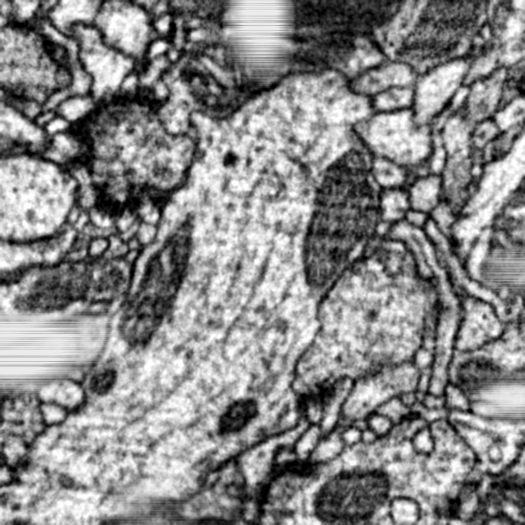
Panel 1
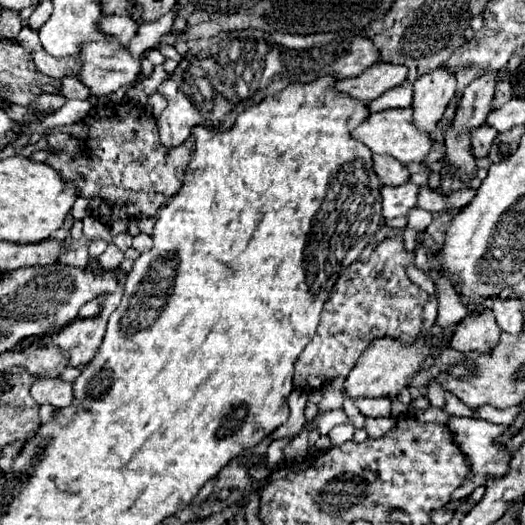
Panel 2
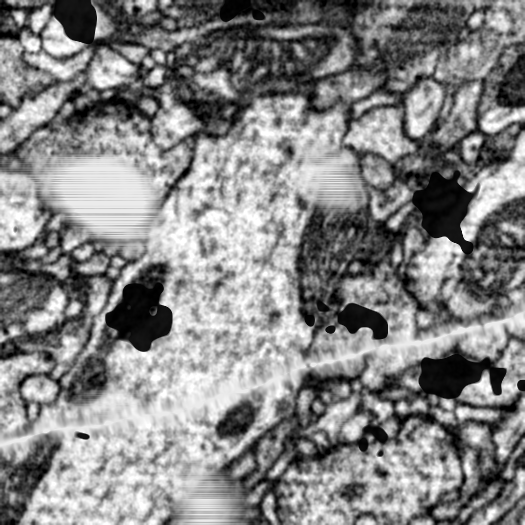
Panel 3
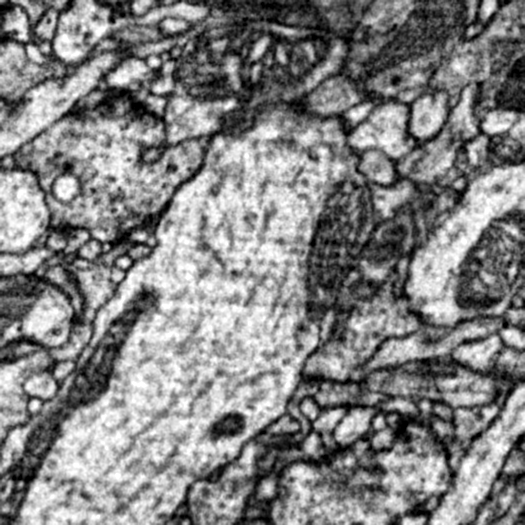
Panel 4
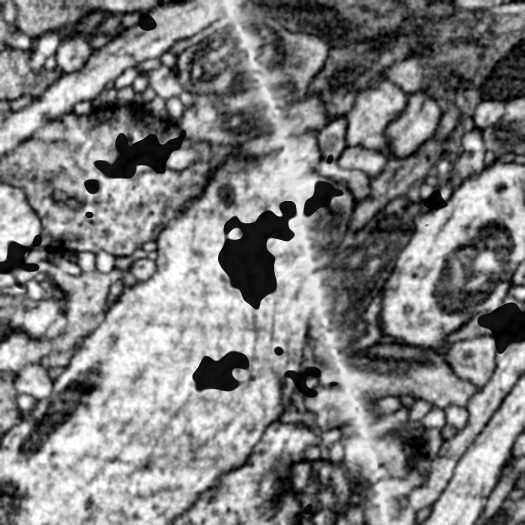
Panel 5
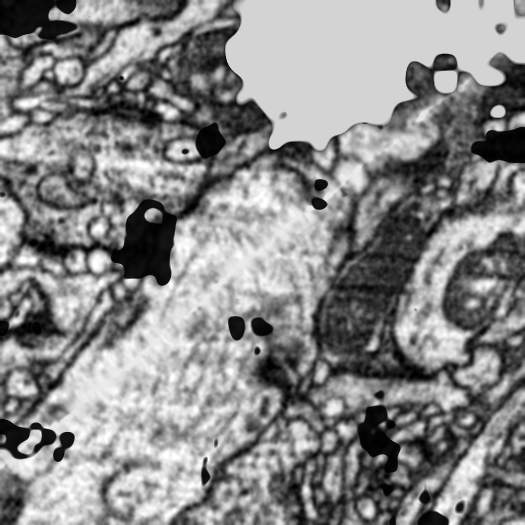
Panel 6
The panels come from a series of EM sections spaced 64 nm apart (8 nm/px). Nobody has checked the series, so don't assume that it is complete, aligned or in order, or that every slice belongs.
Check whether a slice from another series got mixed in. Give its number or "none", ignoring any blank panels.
none

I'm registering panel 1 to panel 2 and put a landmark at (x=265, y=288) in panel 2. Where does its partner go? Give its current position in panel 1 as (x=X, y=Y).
(x=264, y=293)

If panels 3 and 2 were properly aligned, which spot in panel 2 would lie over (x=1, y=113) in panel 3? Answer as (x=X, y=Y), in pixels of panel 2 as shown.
(x=8, y=112)

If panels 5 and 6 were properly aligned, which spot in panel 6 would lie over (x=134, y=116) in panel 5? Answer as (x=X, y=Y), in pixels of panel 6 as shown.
(x=127, y=114)

